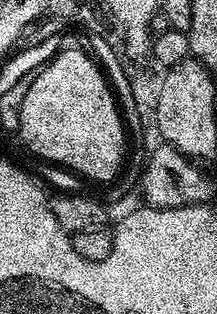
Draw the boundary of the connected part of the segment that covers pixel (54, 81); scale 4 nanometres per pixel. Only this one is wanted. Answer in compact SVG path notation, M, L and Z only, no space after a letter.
M61 48L55 57L32 77L30 91L26 91L26 99L22 99L22 111L20 112L20 127L18 138L36 157L41 157L41 162L51 163L57 166L63 166L72 173L79 175L81 178L89 177L92 181L108 181L112 183L120 177L125 167L126 148L124 149L124 137L126 138L126 124L122 116L121 106L118 104L117 96L109 84L109 79L104 70L87 52L83 53L80 49Z

